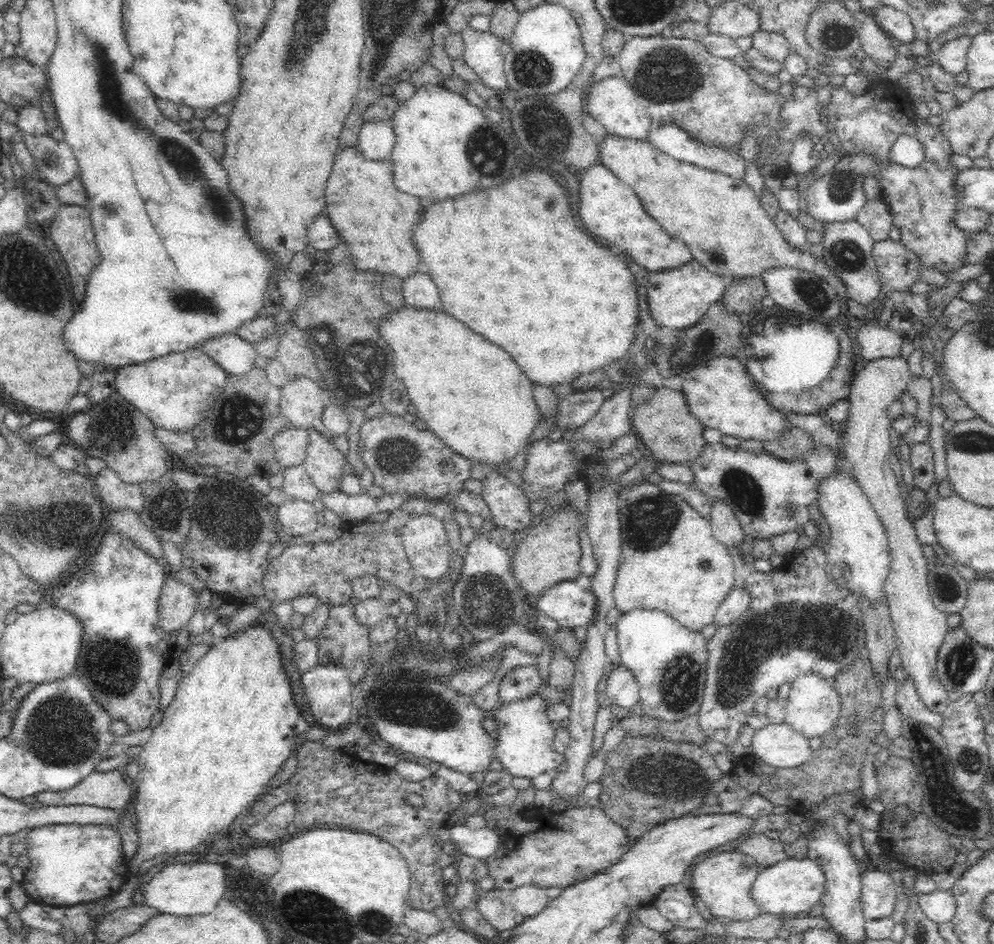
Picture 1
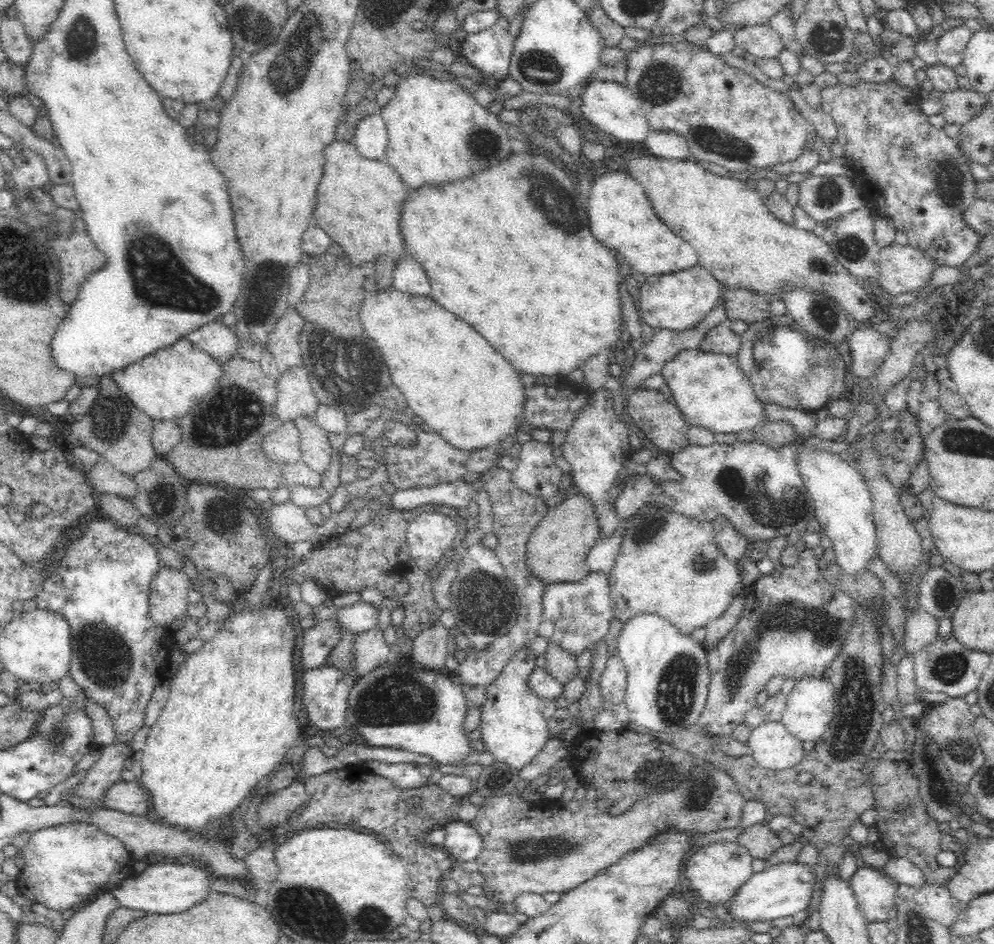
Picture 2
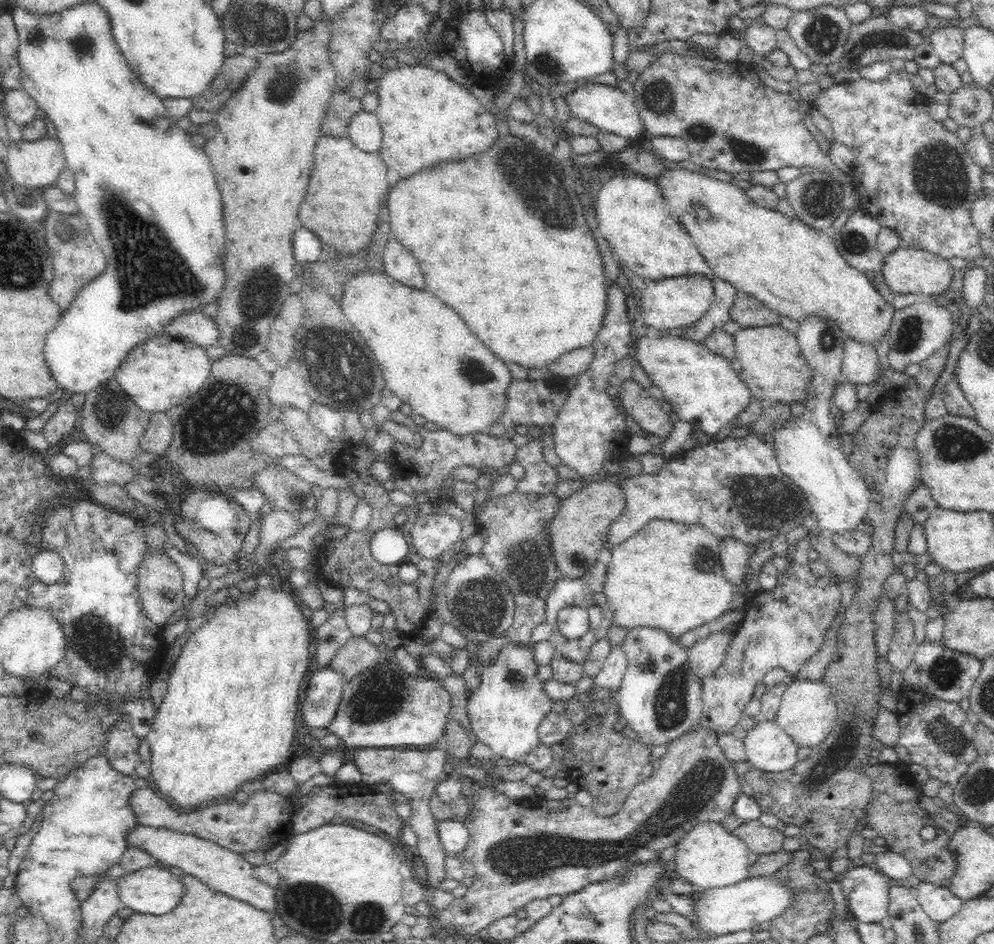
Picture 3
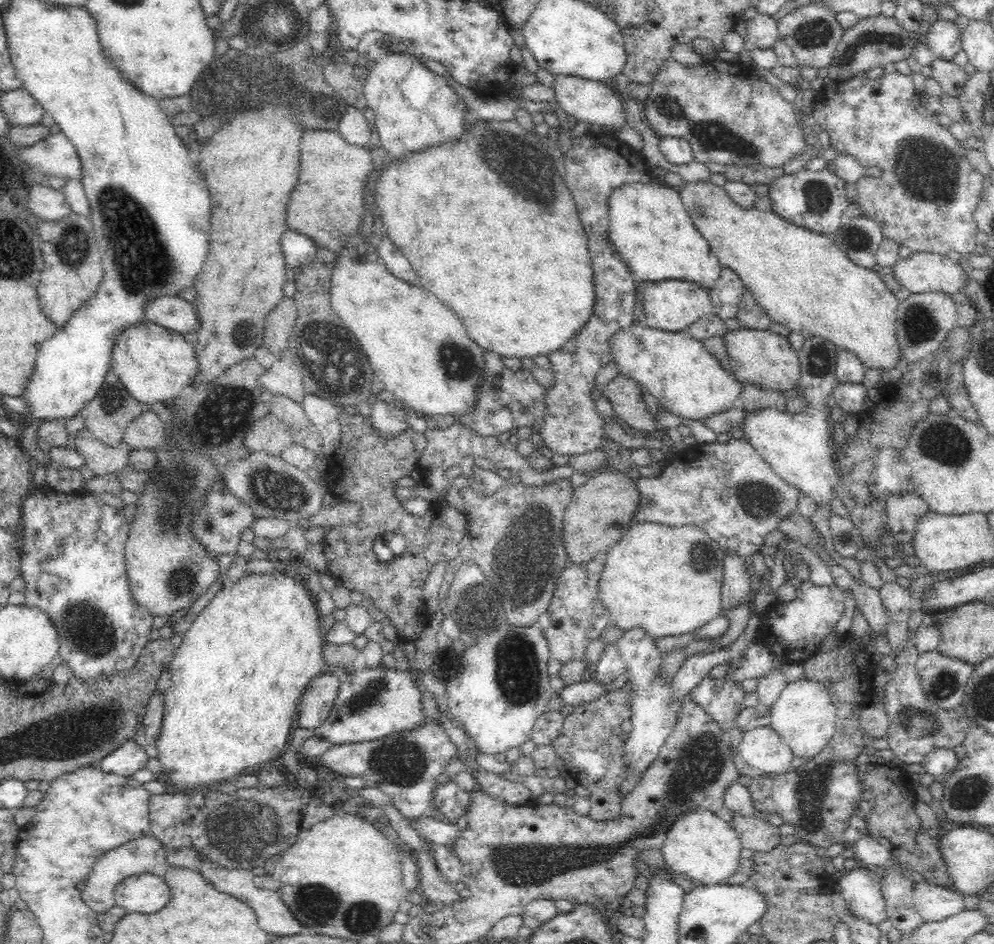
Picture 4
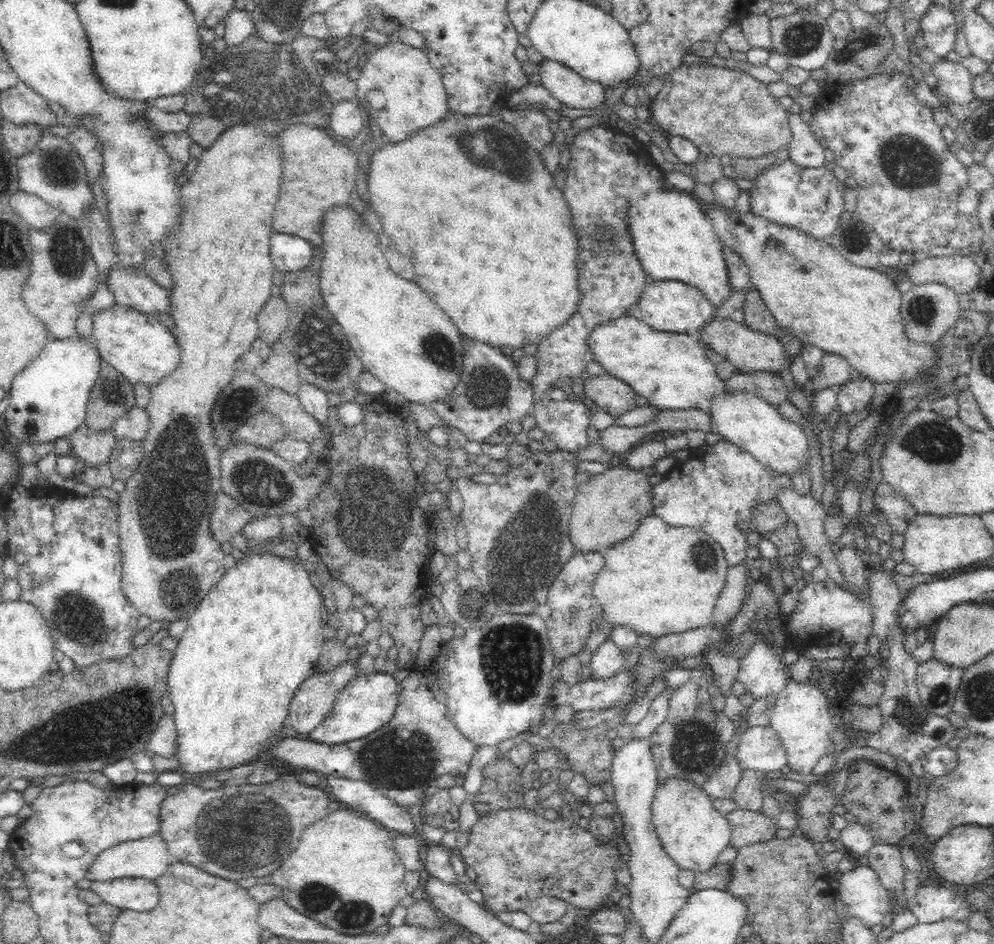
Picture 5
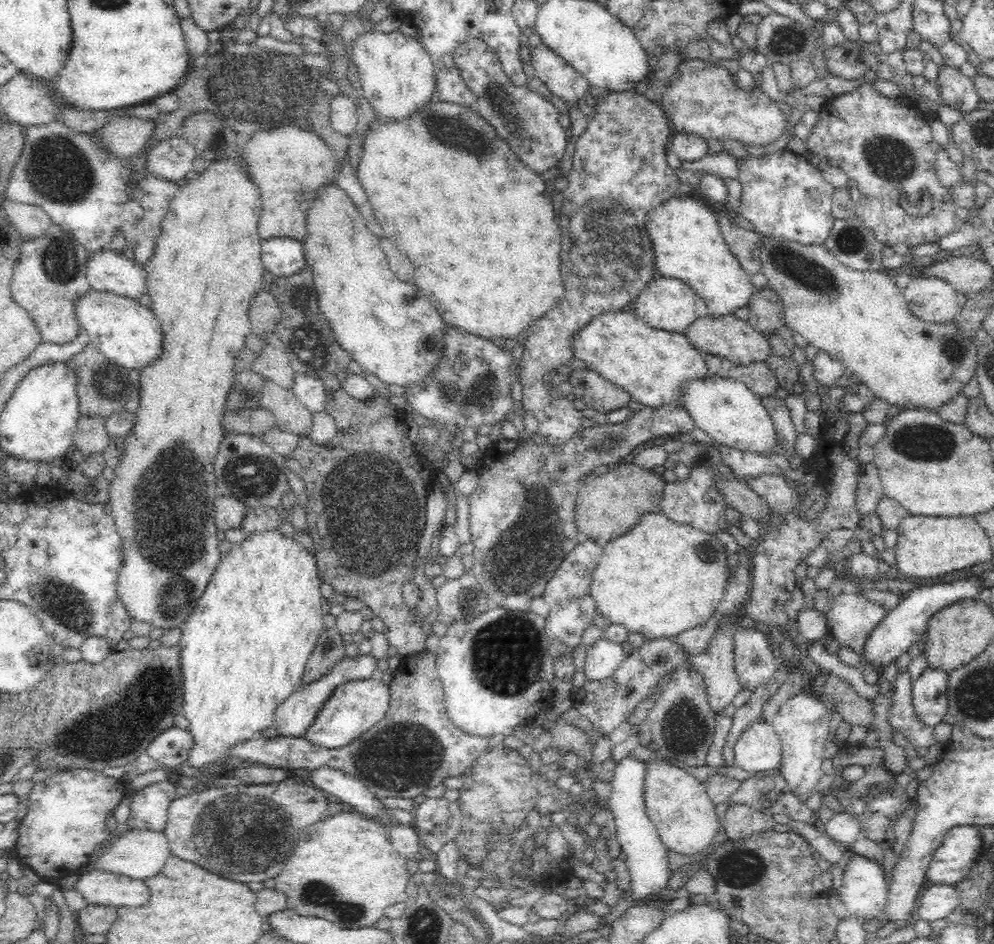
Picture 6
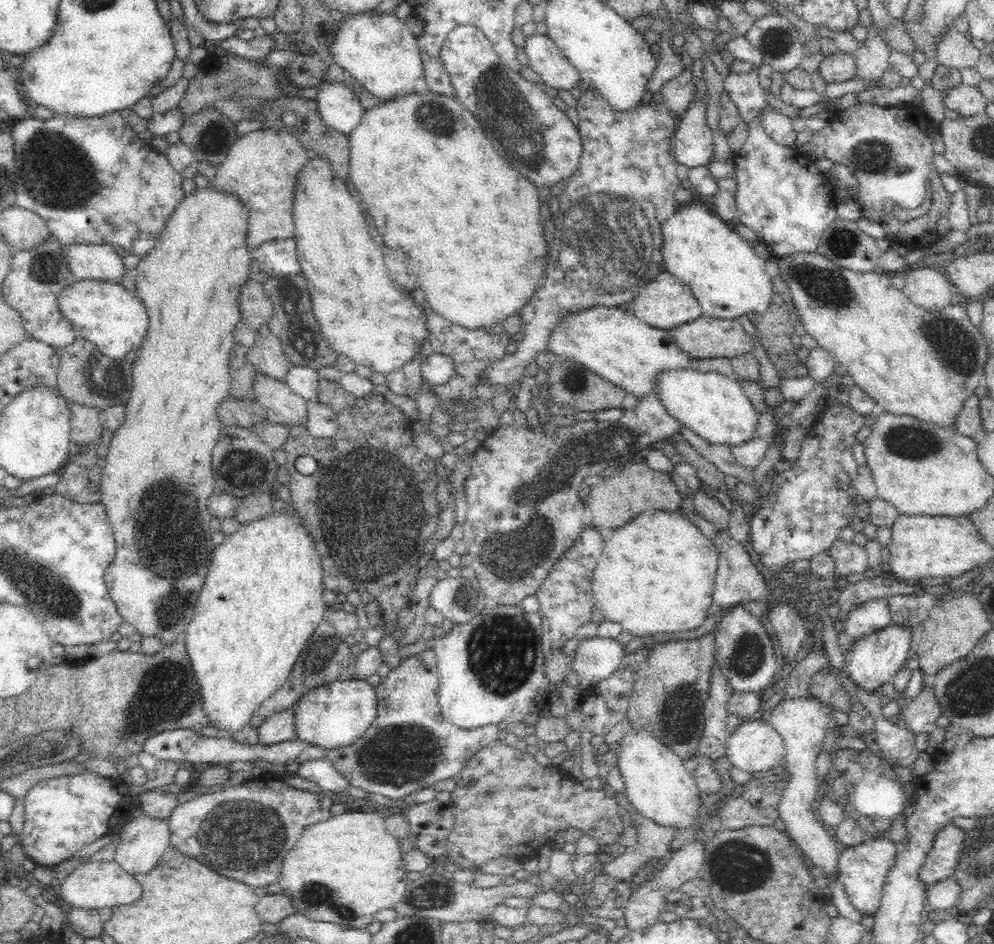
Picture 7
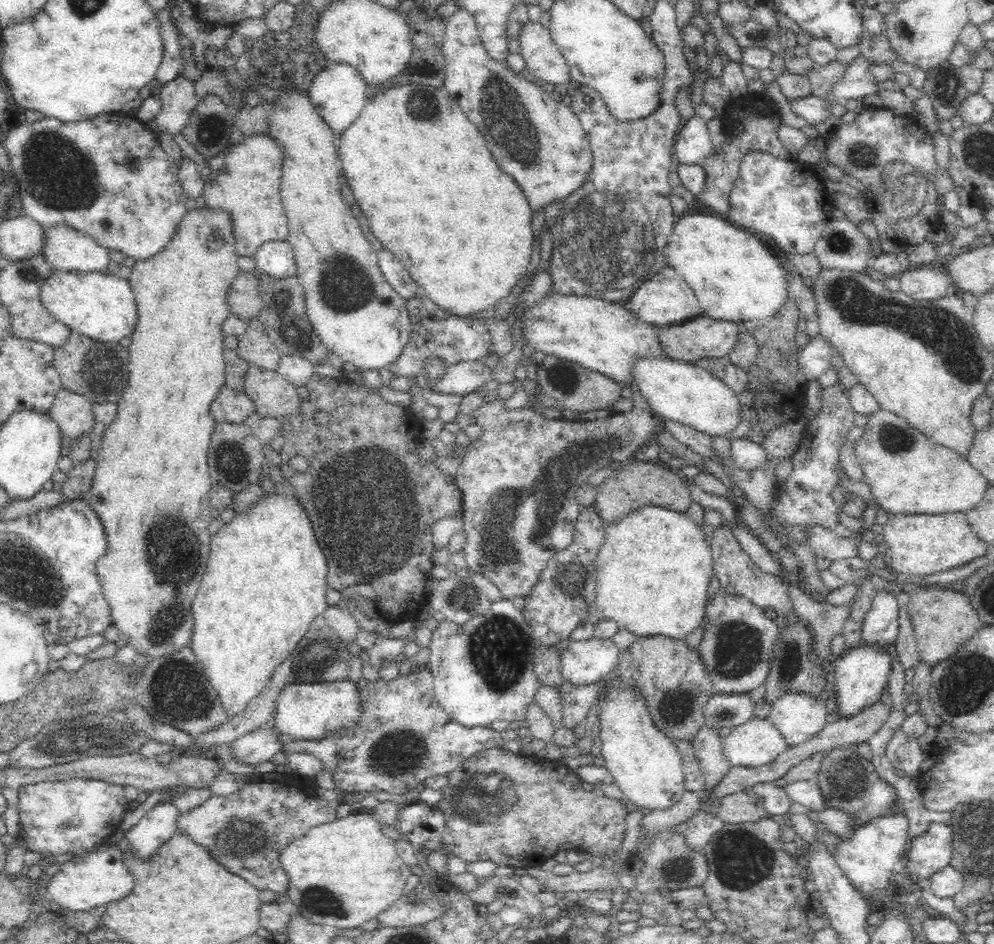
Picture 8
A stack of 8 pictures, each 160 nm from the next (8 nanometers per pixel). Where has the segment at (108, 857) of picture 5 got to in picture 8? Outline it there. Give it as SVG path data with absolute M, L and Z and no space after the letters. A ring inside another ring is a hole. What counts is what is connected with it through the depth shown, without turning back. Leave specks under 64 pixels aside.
M172 797L158 802L139 822L125 832L124 840L130 840L136 854L148 859L155 854L168 839L178 830L176 822L180 816Z

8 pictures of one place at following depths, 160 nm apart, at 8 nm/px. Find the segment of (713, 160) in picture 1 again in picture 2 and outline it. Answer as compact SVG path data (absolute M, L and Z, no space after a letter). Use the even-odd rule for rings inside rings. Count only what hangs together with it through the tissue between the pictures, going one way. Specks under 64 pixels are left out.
M650 130L645 138L646 148L654 157L672 161L691 160L686 137L674 132Z

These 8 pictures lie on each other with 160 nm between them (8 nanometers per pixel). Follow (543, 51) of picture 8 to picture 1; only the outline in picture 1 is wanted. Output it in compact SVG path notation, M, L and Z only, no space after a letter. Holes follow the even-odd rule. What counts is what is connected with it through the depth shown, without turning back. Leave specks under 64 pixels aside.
M613 76L595 82L586 90L585 99L587 114L597 120L608 131L608 135L645 140L653 127L636 91L624 78Z

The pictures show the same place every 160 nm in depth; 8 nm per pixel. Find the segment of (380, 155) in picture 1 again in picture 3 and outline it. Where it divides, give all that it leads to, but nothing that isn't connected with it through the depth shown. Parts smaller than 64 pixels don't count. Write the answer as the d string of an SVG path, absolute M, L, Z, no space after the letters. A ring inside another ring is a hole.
M356 111L347 122L346 136L363 152L379 152L382 129L377 116Z

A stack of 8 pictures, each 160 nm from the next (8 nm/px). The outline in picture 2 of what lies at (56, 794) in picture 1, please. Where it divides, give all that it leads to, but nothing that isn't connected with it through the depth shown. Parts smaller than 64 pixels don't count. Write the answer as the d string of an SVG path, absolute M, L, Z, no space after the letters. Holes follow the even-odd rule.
M138 780L118 782L108 790L106 805L124 814L151 817L152 799L150 793L142 788Z

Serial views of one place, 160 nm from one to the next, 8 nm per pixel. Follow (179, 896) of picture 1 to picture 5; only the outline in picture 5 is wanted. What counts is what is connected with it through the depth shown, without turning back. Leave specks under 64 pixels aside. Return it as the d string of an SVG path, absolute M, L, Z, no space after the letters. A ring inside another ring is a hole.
M116 878L96 880L90 884L91 898L103 901L121 910L145 912L160 902L154 881L144 878Z

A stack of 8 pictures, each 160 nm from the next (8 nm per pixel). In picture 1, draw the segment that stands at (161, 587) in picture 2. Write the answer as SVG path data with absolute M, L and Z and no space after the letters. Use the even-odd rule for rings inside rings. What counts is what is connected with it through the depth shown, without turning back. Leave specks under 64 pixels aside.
M166 574L157 600L158 626L169 633L186 628L190 618L200 608L196 594L189 584Z

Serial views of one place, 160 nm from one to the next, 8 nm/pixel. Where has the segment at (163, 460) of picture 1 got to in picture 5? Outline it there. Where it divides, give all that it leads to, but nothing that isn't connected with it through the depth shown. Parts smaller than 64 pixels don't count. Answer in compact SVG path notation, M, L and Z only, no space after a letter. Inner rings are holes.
M100 359L100 372L88 396L87 428L111 430L112 424L135 406L133 386L116 368Z

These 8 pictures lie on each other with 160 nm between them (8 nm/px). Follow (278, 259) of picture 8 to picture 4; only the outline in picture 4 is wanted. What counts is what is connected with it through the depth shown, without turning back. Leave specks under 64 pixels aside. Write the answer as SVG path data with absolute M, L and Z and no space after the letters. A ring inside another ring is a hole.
M284 230L280 242L285 266L307 266L318 260L315 256L317 244L299 232Z

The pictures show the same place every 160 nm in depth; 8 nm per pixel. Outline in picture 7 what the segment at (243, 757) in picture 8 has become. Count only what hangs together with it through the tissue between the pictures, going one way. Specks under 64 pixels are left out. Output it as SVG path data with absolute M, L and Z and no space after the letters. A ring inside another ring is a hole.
M291 708L274 713L257 728L258 742L263 746L276 746L295 738Z

